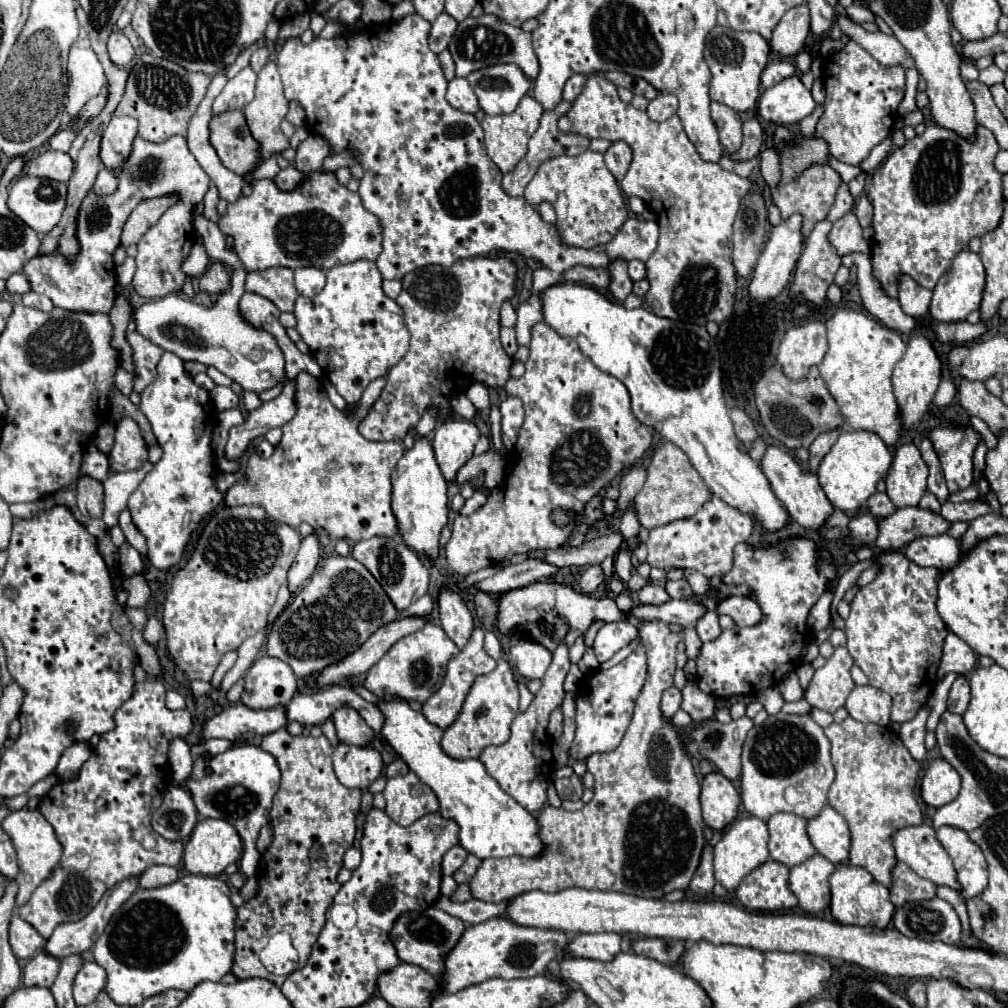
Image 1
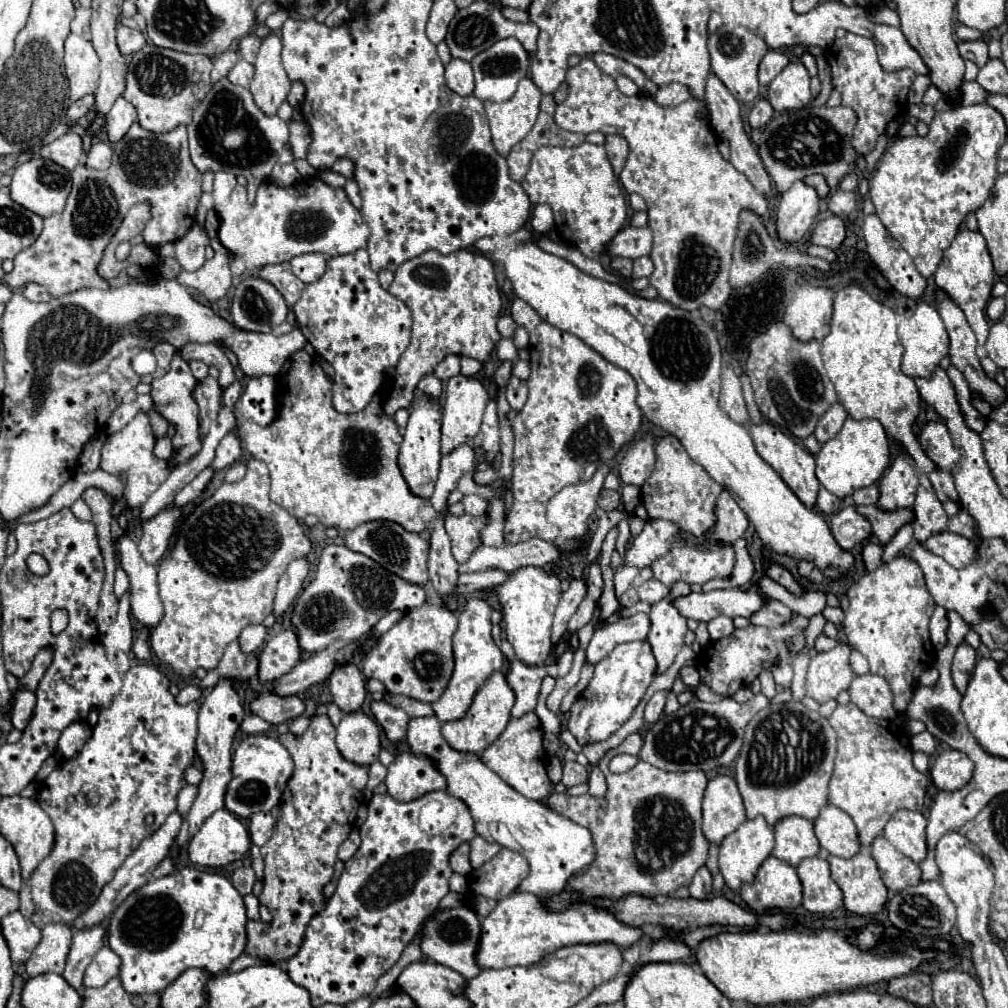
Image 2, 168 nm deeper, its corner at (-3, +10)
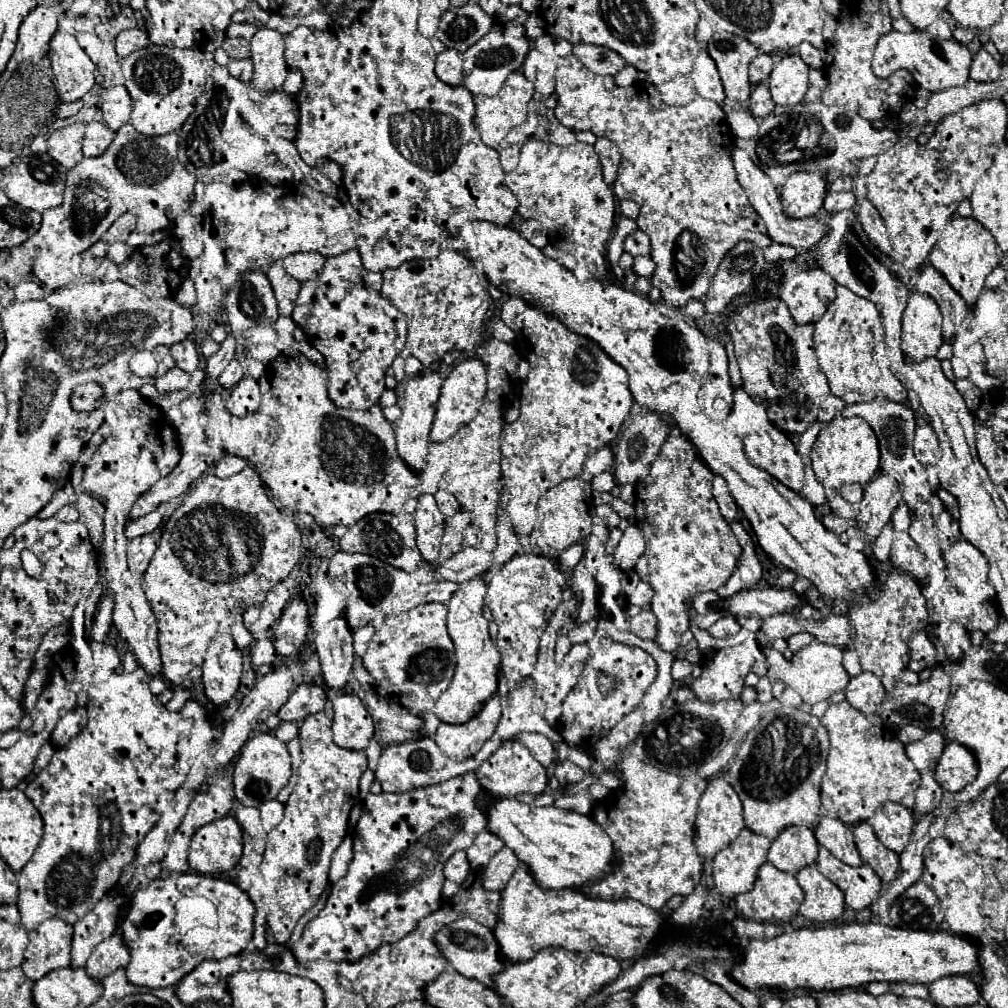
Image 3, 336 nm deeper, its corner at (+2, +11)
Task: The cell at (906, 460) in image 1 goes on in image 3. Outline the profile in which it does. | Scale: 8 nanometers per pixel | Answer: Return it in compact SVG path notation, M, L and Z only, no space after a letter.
M889 474L875 476L867 488L863 500L857 504L859 508L859 522L861 530L847 530L851 538L865 536L867 540L873 540L885 524L889 524L893 512L901 504L901 486L895 478Z

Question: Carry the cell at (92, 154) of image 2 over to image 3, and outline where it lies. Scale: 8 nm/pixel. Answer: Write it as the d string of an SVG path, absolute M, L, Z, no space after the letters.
M89 122L85 126L85 140L83 140L83 156L93 158L101 156L113 142L113 132L103 122Z

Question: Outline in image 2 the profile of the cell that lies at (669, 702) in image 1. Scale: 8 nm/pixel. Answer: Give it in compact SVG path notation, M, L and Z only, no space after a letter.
M658 691L652 695L652 699L644 707L644 723L656 723L662 715L666 703L666 691Z

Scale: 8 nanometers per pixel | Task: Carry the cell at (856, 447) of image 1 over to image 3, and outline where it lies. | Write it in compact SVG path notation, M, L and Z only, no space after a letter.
M839 416L835 420L827 422L821 428L821 434L819 434L813 450L815 452L809 458L809 464L811 464L817 480L825 486L827 492L839 490L845 484L867 484L881 466L879 440L877 440L873 428L859 416L853 416L853 418Z

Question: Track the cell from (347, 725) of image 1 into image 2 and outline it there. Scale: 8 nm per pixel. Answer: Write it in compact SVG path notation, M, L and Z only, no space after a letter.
M354 663L338 665L328 677L330 693L334 695L334 703L344 711L358 711L366 697L366 683L364 675Z

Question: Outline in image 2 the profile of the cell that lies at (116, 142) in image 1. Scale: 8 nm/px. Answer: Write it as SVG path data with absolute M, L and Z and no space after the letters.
M118 97L116 103L112 105L112 109L106 115L108 139L112 143L120 141L134 121L136 121L136 109L134 109L134 105L128 103L124 97Z

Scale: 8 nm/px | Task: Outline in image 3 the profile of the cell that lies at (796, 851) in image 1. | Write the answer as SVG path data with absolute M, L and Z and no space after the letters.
M787 826L773 840L767 852L767 860L777 868L795 874L807 864L817 860L819 842L809 826Z

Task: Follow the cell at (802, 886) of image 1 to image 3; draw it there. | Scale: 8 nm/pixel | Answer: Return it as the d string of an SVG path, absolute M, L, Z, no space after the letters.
M815 864L803 866L797 874L799 886L805 892L799 912L815 922L833 920L843 912L843 892L823 876Z

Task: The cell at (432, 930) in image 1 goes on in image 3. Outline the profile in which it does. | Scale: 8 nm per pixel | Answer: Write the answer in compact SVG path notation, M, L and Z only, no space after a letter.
M461 916L453 922L447 922L439 932L433 936L433 944L441 950L441 954L447 958L447 962L461 972L463 976L477 980L477 982L489 982L489 978L501 970L503 962L497 956L497 946L493 940L491 928L479 924L477 920L469 916Z

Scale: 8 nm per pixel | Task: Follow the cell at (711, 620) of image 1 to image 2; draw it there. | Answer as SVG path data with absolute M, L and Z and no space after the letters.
M720 615L720 617L716 617L716 619L712 619L712 621L708 623L708 631L710 631L712 641L718 641L718 639L724 639L724 637L732 635L734 629L736 629L736 627L734 627L732 619L730 619L730 617L724 617L724 615Z

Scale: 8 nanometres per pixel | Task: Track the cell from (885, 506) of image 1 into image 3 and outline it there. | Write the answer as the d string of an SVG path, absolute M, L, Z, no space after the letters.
M843 486L839 492L845 500L849 500L853 504L857 504L863 498L863 488L861 486Z

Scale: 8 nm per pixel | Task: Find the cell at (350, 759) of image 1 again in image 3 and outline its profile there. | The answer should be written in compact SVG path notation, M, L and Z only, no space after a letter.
M339 692L333 708L333 742L347 750L365 750L375 736L375 722L363 700Z

